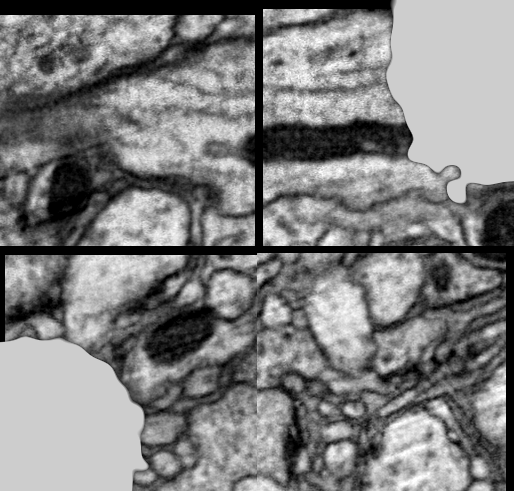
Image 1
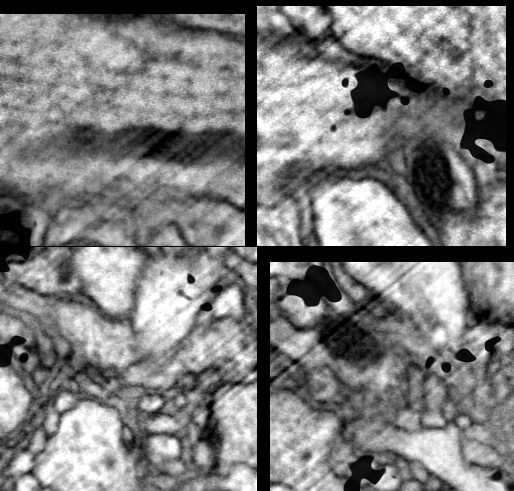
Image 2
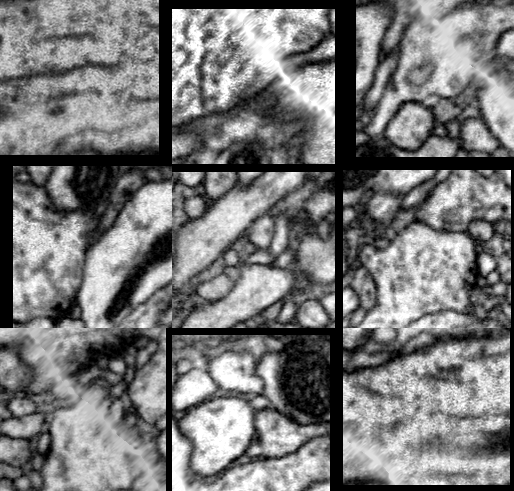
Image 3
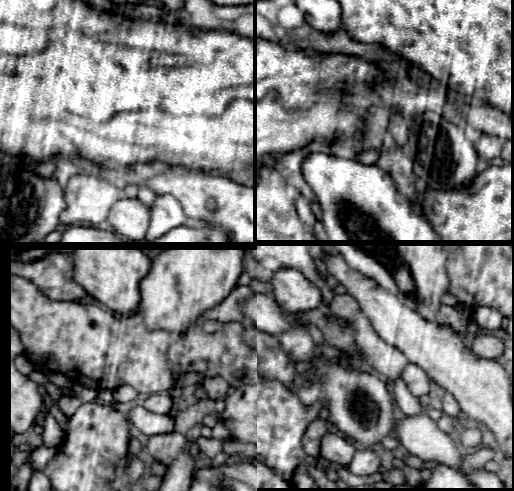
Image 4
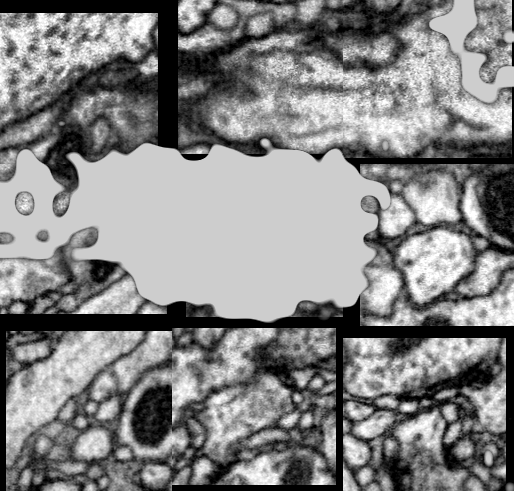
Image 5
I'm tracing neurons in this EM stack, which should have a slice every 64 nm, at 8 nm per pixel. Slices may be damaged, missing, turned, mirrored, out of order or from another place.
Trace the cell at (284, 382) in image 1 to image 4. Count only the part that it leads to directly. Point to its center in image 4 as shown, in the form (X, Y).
(216, 388)

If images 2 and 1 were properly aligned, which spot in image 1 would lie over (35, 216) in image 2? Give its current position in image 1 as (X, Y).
(472, 211)

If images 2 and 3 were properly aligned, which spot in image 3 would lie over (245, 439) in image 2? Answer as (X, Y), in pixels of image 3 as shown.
(442, 287)

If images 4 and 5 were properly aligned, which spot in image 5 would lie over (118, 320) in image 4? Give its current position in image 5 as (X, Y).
(422, 314)

